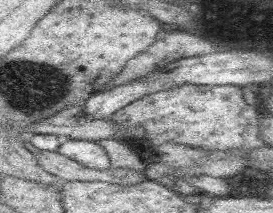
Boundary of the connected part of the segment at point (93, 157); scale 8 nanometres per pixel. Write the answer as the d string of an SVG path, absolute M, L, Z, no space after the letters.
M66 139L63 140L63 145L57 151L92 169L113 167L111 157L108 157L106 149L92 140Z

